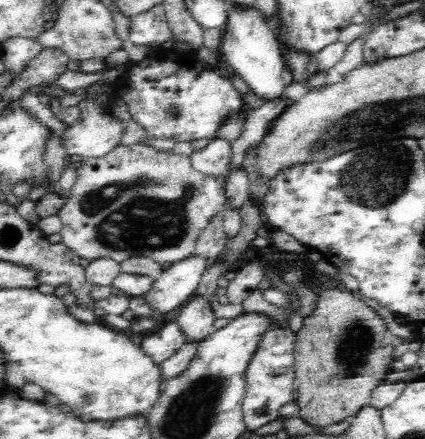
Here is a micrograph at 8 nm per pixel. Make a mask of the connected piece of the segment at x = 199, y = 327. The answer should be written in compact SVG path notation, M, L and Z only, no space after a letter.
M194 295L183 305L176 321L179 329L185 333L186 341L199 343L211 334L215 319L211 299L205 295Z

